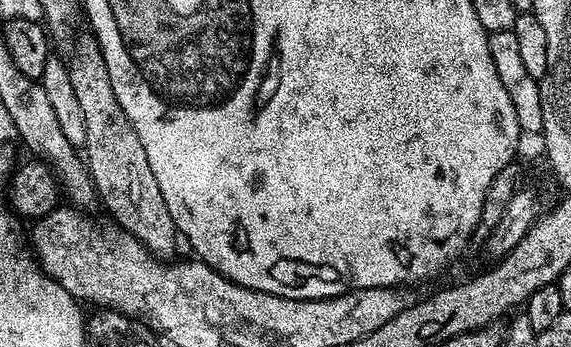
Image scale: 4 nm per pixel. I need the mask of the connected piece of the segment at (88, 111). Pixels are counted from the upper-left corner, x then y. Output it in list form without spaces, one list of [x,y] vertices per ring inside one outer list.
[[[92,35],[81,37],[73,45],[73,54],[67,57],[71,87],[75,87],[75,95],[79,98],[79,107],[83,107],[83,123],[87,123],[87,139],[83,146],[83,157],[93,176],[93,188],[99,201],[105,204],[110,218],[122,229],[126,229],[132,237],[139,239],[146,249],[154,254],[164,254],[164,249],[172,247],[179,241],[179,234],[171,215],[167,211],[167,203],[163,203],[163,191],[159,191],[159,182],[151,171],[151,163],[147,163],[147,151],[143,151],[143,143],[139,143],[139,135],[135,135],[135,127],[131,127],[131,119],[119,107],[119,99],[115,99],[115,87],[111,87],[111,75],[107,75],[107,63],[97,38]]]

